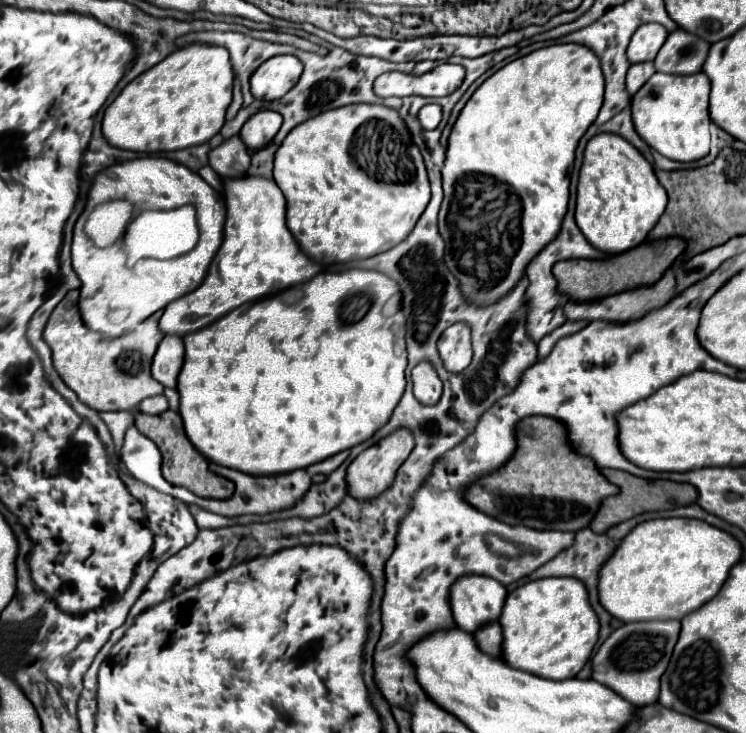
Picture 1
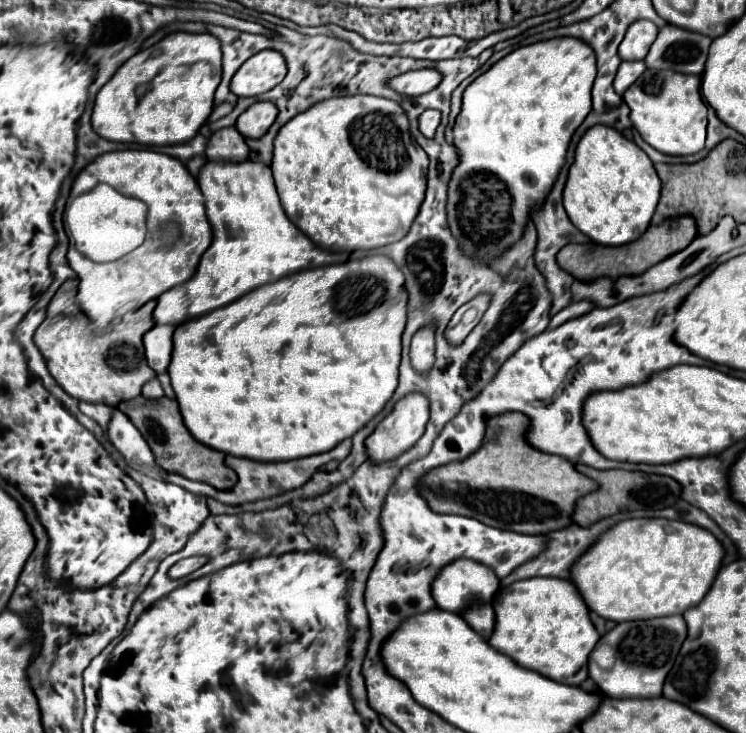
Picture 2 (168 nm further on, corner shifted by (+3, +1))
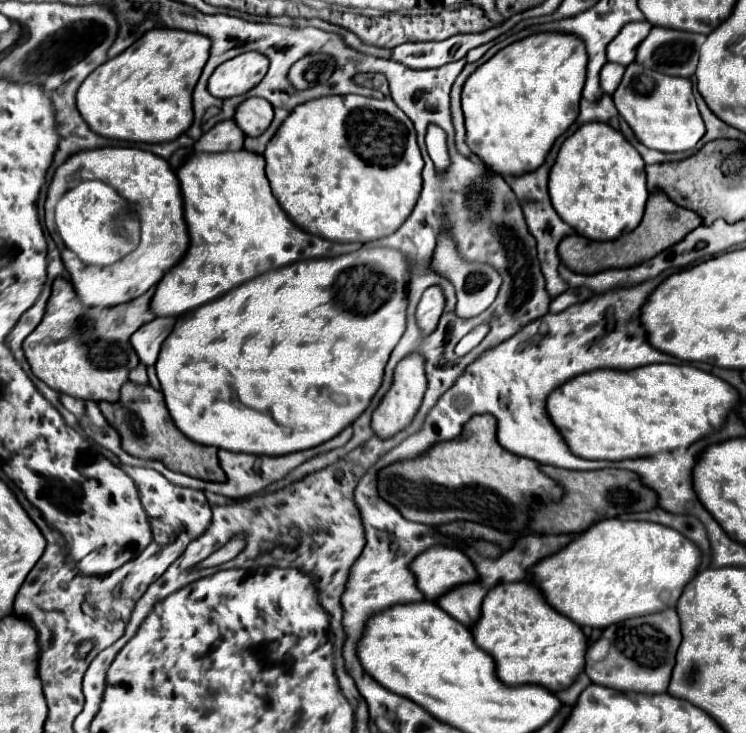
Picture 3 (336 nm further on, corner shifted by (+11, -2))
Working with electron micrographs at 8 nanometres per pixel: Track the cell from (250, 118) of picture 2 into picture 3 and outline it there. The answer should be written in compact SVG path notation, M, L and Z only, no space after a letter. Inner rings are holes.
M247 98L235 112L235 122L247 136L261 136L273 120L273 106L261 98Z

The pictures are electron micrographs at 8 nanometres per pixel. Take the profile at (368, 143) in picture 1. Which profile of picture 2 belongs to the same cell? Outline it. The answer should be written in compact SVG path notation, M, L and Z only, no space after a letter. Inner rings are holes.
M353 95L353 97L339 97L339 99L325 99L317 105L313 105L311 109L295 115L289 123L285 123L277 137L275 137L275 149L273 149L273 163L271 163L271 171L275 177L275 185L277 185L277 193L281 199L281 205L289 217L289 221L301 231L305 233L317 247L325 249L325 251L333 251L333 253L353 253L353 251L369 251L369 249L377 249L377 247L385 247L393 241L399 241L401 237L405 237L405 233L409 233L409 225L413 223L413 219L419 213L421 201L425 199L425 189L427 189L427 153L421 149L421 145L415 143L415 139L409 133L409 121L405 111L389 99L381 99L381 97L373 97L373 95Z

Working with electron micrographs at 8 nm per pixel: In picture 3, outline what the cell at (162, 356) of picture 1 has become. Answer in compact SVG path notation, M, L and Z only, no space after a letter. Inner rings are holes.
M173 316L171 318L155 318L149 324L141 326L131 336L131 344L133 344L139 360L145 366L155 364L155 360L159 356L159 350L161 350L161 344L169 336L169 332L173 330L173 324L175 324Z

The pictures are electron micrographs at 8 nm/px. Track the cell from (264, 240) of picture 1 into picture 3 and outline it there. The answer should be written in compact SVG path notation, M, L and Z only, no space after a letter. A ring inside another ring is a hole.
M237 150L237 152L195 152L191 154L185 164L177 170L177 178L181 184L181 196L183 196L183 212L185 212L185 224L189 232L189 248L185 256L163 276L163 280L157 286L157 292L151 300L151 310L157 316L181 316L187 310L195 310L205 302L215 300L217 296L225 294L227 290L259 276L269 270L293 264L297 260L309 260L309 258L333 258L339 254L347 254L353 250L359 250L363 244L339 244L321 240L319 236L307 234L301 228L297 228L289 216L281 210L275 196L271 194L269 180L265 176L265 160L261 154L249 152L249 150Z

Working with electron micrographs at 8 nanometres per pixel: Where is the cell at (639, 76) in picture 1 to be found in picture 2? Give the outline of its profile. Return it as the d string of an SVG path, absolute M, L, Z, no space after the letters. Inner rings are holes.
M623 61L617 77L613 81L613 89L623 95L625 89L629 89L629 85L633 85L633 81L637 81L637 77L641 77L641 73L645 73L645 61Z

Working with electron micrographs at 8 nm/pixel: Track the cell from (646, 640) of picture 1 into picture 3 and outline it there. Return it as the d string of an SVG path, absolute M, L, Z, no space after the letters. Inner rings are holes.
M675 608L613 624L603 632L603 636L611 640L611 648L603 660L585 664L585 672L591 678L591 682L621 692L659 694L667 690L675 666L675 654L681 644L681 630Z

